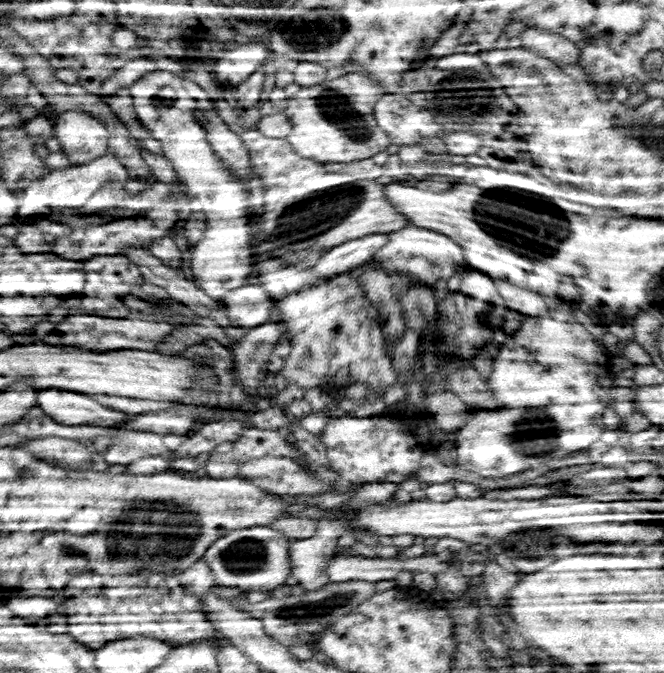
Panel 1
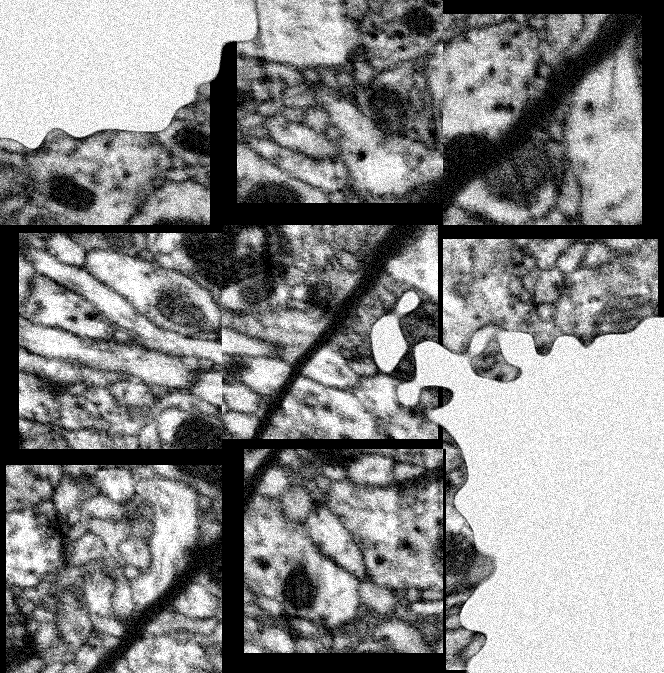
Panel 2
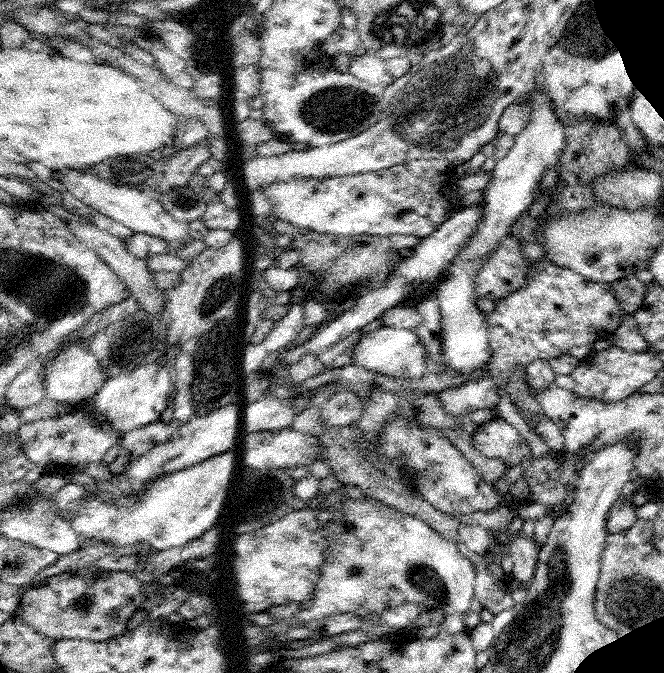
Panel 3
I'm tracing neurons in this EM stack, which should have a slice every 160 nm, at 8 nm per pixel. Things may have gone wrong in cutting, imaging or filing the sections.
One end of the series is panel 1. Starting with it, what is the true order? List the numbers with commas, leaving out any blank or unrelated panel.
1, 3, 2

